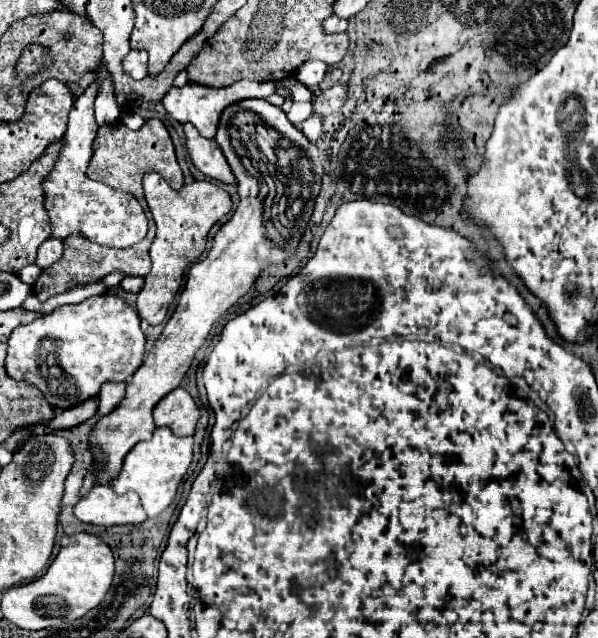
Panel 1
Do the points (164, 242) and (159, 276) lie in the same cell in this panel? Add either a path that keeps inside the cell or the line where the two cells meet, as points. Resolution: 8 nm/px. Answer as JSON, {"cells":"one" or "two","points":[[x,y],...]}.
{"cells":"one","points":[[161,259]]}

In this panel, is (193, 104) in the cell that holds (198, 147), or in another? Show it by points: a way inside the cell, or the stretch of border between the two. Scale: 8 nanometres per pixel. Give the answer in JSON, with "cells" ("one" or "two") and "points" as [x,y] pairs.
{"cells":"two","points":[[183,125],[189,123],[190,125],[193,125],[195,128],[197,128],[201,136],[204,136],[208,139],[214,139]]}

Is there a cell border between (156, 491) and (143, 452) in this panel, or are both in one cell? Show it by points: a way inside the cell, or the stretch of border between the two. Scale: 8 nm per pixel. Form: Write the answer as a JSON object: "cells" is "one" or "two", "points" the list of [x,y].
{"cells":"one","points":[[153,472]]}

